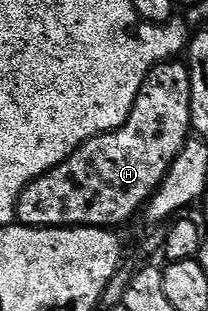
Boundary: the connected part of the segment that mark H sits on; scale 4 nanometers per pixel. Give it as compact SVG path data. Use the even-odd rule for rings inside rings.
M171 59L165 61L163 65L158 65L144 79L144 83L140 87L140 91L136 95L136 103L132 107L132 111L128 115L128 119L113 133L101 133L99 137L88 139L81 147L74 152L68 159L64 159L64 163L57 165L50 173L45 173L42 177L37 177L35 181L30 183L22 194L18 197L18 207L16 210L16 221L20 225L29 225L31 227L89 227L92 229L110 229L118 227L114 225L122 225L125 221L130 221L134 216L141 214L145 210L151 197L157 193L158 188L162 186L162 181L166 177L166 172L170 170L170 164L180 155L180 151L186 142L191 140L192 130L190 127L190 100L192 99L192 83L190 82L190 66L181 60Z

